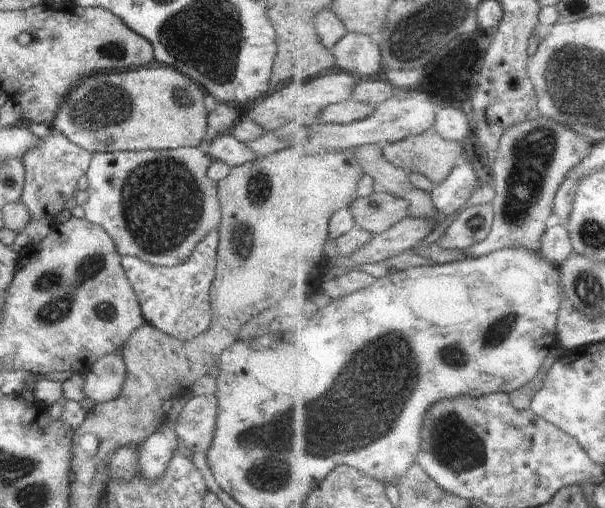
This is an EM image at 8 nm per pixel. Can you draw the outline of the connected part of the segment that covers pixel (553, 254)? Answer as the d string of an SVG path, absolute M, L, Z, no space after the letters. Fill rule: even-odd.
M555 222L543 234L543 242L541 242L541 250L543 250L543 258L551 260L555 265L561 265L567 258L576 252L574 242L568 227Z

